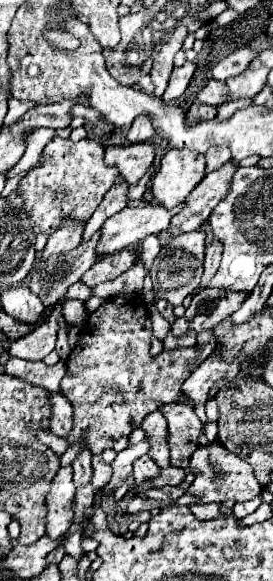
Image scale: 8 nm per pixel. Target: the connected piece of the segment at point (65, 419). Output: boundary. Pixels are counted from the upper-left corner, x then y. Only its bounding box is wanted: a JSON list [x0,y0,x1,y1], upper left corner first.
[48,393,72,437]

